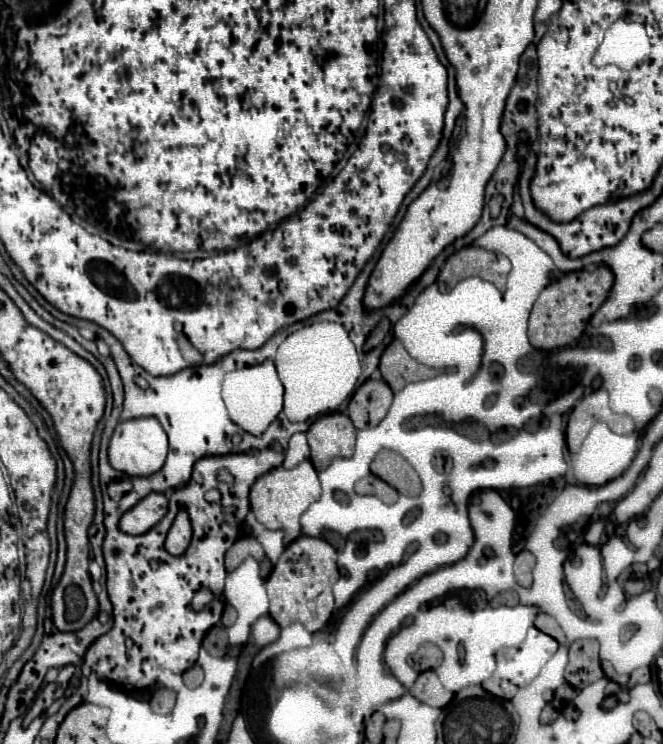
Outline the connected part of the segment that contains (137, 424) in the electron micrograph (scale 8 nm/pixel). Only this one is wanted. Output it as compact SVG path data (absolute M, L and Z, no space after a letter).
M135 418L117 424L111 444L109 444L109 462L115 470L129 476L149 476L163 468L167 458L167 434L155 418Z

